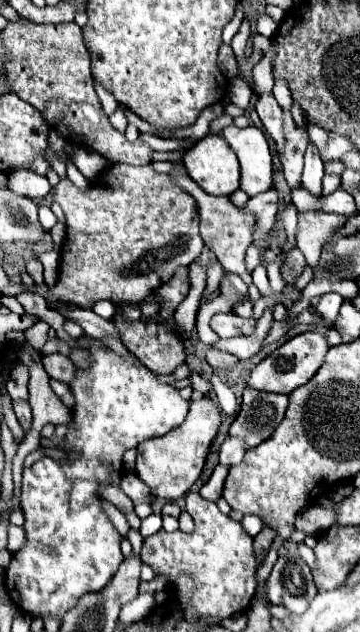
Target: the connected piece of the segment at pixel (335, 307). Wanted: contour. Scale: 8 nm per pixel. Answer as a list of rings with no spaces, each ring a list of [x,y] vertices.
[[[326,293],[320,297],[318,303],[318,313],[328,319],[332,323],[332,327],[336,327],[336,317],[338,317],[338,311],[340,311],[340,305],[342,305],[342,295],[338,293]]]

